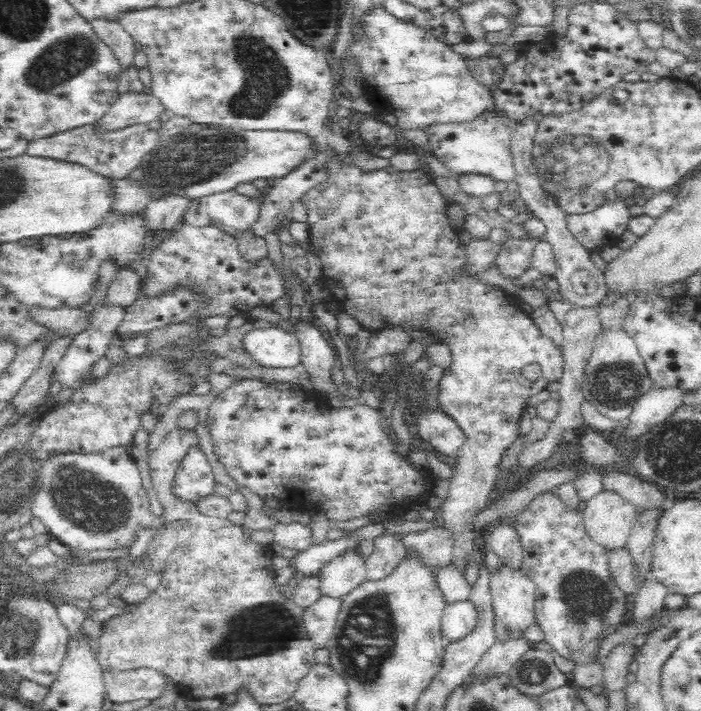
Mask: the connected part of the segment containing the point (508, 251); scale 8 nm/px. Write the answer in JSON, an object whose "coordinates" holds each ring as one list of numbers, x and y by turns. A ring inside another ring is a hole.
{"coordinates":[[511,237,498,248,498,254,490,267,494,266,504,278,514,280,531,267,533,243,528,239]]}

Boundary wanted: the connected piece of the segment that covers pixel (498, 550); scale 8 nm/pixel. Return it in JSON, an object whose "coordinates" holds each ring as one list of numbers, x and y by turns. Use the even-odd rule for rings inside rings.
{"coordinates":[[496,520,485,529,487,549,498,555,499,560,507,562,508,566,521,568,522,542,515,528]]}

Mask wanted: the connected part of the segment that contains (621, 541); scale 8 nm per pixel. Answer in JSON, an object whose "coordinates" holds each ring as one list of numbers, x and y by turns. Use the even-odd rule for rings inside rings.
{"coordinates":[[604,490,587,501,581,514,587,538,609,553,626,548,638,516,634,506]]}

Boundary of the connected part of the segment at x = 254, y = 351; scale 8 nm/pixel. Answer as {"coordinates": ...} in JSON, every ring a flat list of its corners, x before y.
{"coordinates":[[276,327,254,328,242,334,240,345,254,366,288,368,301,365,301,350,293,333]]}

